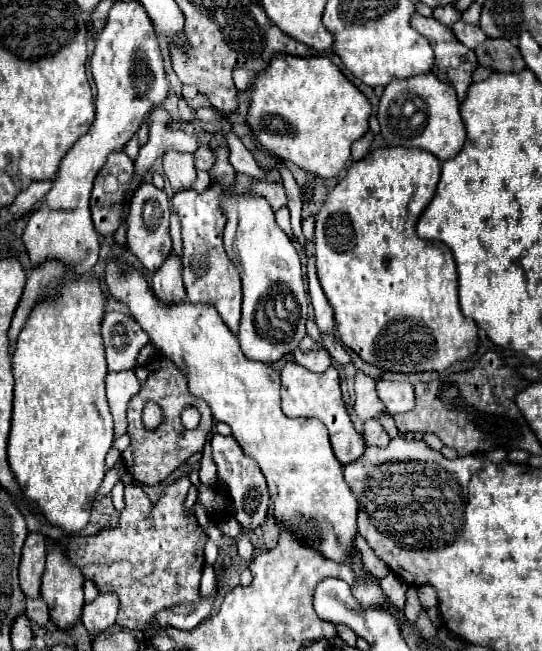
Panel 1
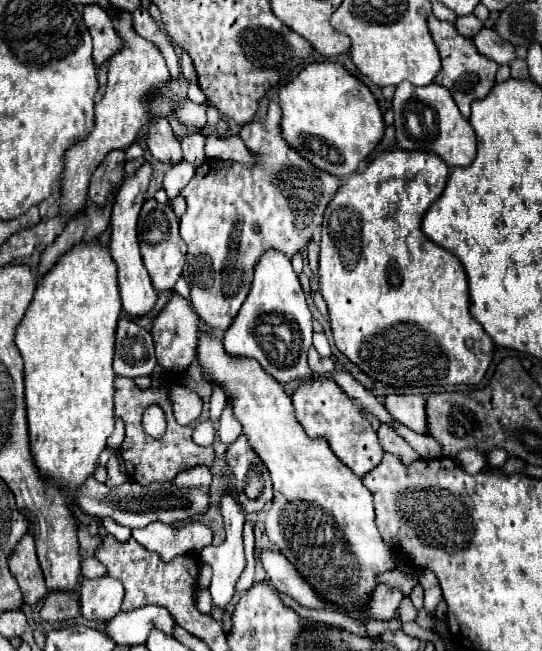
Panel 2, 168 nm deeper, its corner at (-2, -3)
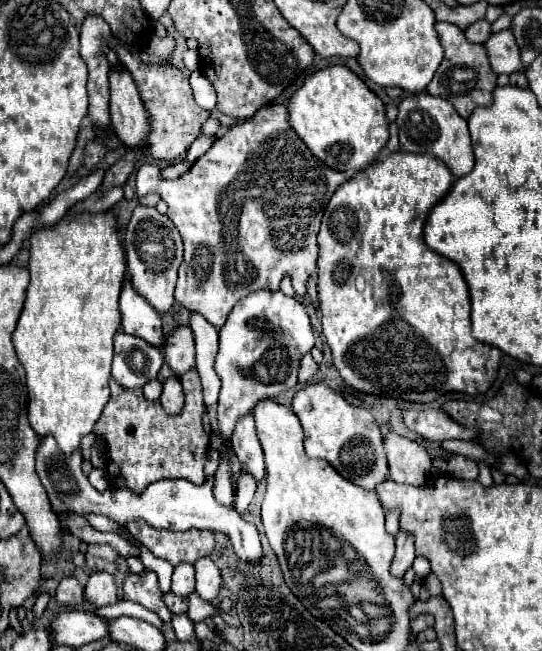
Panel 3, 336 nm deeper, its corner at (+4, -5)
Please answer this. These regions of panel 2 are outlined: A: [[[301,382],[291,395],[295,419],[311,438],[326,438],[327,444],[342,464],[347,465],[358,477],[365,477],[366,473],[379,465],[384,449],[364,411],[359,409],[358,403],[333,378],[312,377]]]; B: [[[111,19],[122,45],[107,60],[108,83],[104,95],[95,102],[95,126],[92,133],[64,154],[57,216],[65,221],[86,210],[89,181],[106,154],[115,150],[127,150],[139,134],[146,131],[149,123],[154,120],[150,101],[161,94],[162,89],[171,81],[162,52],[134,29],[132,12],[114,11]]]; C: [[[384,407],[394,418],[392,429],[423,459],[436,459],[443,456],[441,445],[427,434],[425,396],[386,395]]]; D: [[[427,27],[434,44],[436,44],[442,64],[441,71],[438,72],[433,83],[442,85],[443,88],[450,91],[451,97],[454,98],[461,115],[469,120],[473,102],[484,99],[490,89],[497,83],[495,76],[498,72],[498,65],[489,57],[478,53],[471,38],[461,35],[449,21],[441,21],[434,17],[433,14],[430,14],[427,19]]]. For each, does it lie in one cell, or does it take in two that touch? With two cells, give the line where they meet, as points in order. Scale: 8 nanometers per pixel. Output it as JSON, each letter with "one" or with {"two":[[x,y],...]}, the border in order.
{"A":"one","B":"one","C":{"two":[[395,420],[399,420],[411,430],[426,434]]},"D":"one"}

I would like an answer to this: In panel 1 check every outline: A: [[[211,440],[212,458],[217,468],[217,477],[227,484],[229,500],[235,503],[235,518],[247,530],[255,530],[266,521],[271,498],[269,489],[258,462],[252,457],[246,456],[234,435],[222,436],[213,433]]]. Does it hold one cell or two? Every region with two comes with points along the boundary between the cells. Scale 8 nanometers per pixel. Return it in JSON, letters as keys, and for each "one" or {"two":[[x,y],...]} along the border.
{"A":"one"}

